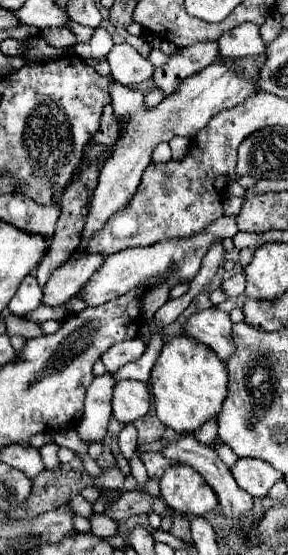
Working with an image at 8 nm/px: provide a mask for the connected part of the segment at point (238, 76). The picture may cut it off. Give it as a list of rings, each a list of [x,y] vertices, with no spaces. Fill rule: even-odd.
[[[256,55],[256,57],[222,59],[220,63],[212,63],[206,69],[198,71],[196,75],[188,77],[186,83],[182,83],[180,89],[174,95],[166,97],[154,109],[144,109],[142,91],[124,87],[120,83],[112,85],[110,95],[112,95],[114,115],[116,117],[126,115],[126,117],[130,117],[130,123],[128,123],[126,131],[122,133],[114,153],[106,159],[106,163],[100,169],[98,185],[96,185],[96,191],[94,191],[94,197],[92,197],[92,203],[90,203],[90,211],[88,211],[88,219],[86,219],[86,227],[84,227],[84,233],[82,233],[82,243],[74,251],[72,259],[86,257],[86,243],[90,243],[94,233],[100,231],[106,225],[110,215],[114,215],[118,209],[122,209],[126,203],[130,203],[134,191],[140,185],[140,177],[142,177],[144,169],[150,165],[152,149],[158,143],[169,142],[174,136],[194,139],[194,135],[202,127],[206,127],[210,117],[214,117],[218,111],[236,107],[238,103],[242,103],[244,99],[254,95],[258,91],[256,89],[258,71],[262,69],[264,61],[266,61],[264,55]]]

